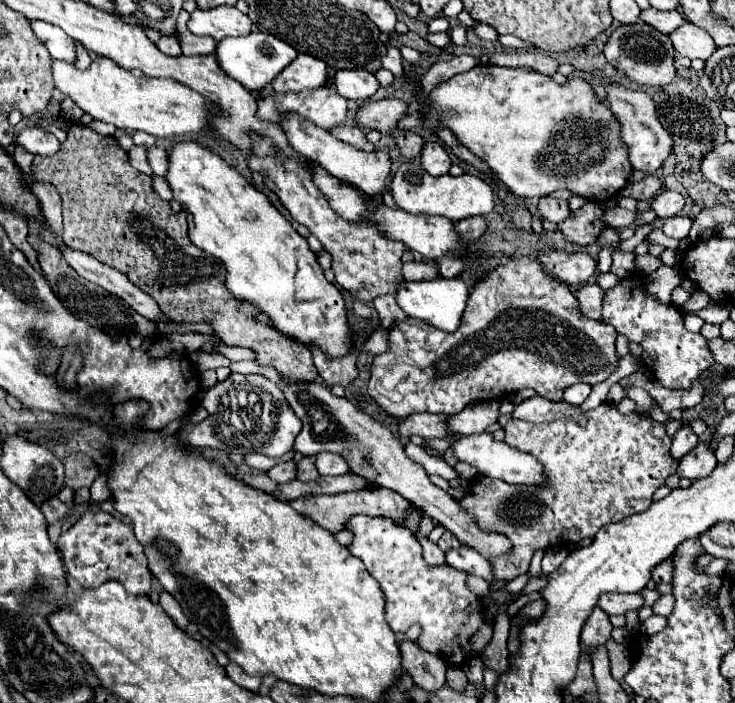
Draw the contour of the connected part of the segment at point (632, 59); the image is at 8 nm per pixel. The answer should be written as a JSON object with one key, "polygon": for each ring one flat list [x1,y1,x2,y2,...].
{"polygon":[[638,20,636,24,626,24,626,26,618,26,606,46,604,46,604,56,606,60,622,70,630,80,638,82,638,84,646,84,646,86,664,86,670,84,676,76,674,70,674,48,672,42,666,34,658,32,656,28,652,28,650,24,644,24,642,20]]}

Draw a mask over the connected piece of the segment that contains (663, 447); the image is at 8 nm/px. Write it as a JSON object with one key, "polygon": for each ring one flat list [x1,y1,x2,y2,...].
{"polygon":[[600,404,594,410,586,412,588,424,586,428,576,426,576,420,556,420,556,422,542,422,542,424,530,424,522,420,510,420,504,426,506,438,504,442,512,448,524,450,544,466,546,484,534,486,534,490,526,490,528,486,508,484,504,480,488,478,488,476,474,476,470,482,468,492,460,500,460,506,472,514,478,528,484,528,484,532,498,532,508,536,512,540,512,548,500,556,488,558,492,566,494,584,498,582,510,582,520,574,528,572,530,560,536,550,548,550,548,548,562,548,568,544,576,544,578,540,596,536,598,528,604,524,618,522,626,516,632,516,634,512,644,512,652,504,652,494,658,486,664,484,664,480,676,472,678,460,672,460,670,446,672,438,666,434,664,424,652,420,646,414,620,414,614,404]]}

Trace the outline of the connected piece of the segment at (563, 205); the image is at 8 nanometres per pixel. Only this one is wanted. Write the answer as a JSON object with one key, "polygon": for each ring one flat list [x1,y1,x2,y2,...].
{"polygon":[[544,196,544,198,540,198,538,212,540,212,542,218,548,218,548,220,552,220,552,222,562,222,562,220,570,214,568,200,560,200,560,198]]}

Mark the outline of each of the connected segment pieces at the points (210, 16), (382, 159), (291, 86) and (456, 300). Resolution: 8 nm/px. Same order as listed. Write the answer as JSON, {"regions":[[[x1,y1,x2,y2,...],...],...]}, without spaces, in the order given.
{"regions":[[[220,6,212,10,196,8,190,14,188,30,198,36,212,36,220,42,226,36,246,36,252,30,252,22,236,6]],[[296,114,284,116,282,128,284,128,284,134,286,134,290,146,296,152,304,154,312,162,318,162,332,176,336,176,340,180,346,180,350,184,356,184,368,196,380,196,382,198,388,192,388,178,390,178,392,160,390,160,390,156,386,152,374,150,374,152,368,154,368,152,356,150,356,148,352,148,352,146,336,140,330,132,324,132,322,128,316,128,310,120,302,120]],[[298,54,280,76,272,82,274,92,300,92,306,88,318,88,328,82,328,66,324,60,310,54]],[[434,278,434,280,422,280,422,282,404,280,404,284,396,288,396,302,408,316,426,320,428,324,444,332,454,332,458,328,460,316,466,308,466,300,468,300,468,288,460,278,450,278,450,280]]]}

